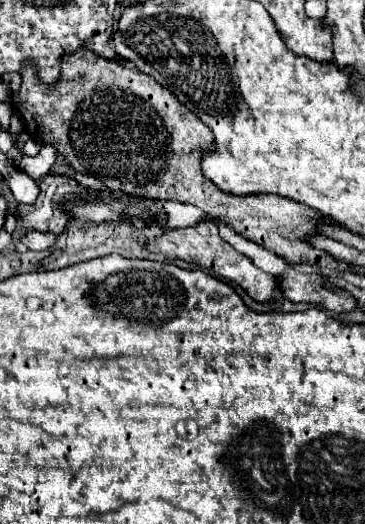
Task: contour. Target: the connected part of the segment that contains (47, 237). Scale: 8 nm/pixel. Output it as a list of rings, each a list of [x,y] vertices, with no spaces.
[[[26,232],[20,240],[30,248],[30,250],[50,250],[52,246],[56,246],[56,238],[58,234],[52,232]]]

